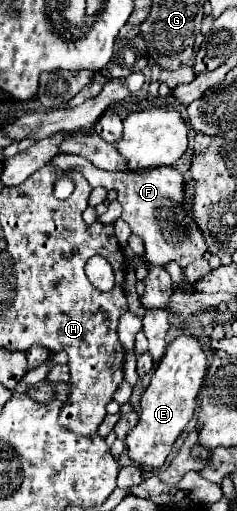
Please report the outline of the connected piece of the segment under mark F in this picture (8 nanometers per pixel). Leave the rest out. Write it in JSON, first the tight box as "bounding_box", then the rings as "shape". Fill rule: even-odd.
{"bounding_box":[51,153,207,267],"shape":[[[59,153],[51,159],[51,165],[61,169],[71,169],[81,173],[91,187],[105,187],[115,189],[117,199],[123,207],[121,219],[129,223],[133,235],[143,239],[145,245],[145,259],[151,265],[163,265],[167,261],[177,261],[181,267],[189,265],[195,259],[201,259],[207,251],[203,235],[193,225],[193,221],[183,213],[183,175],[173,167],[155,167],[149,171],[105,171],[93,167],[93,163],[85,161],[81,155],[67,155]]]}

